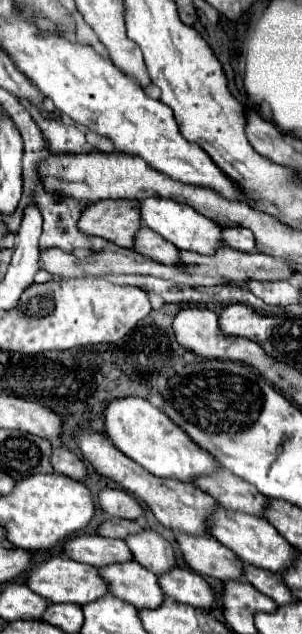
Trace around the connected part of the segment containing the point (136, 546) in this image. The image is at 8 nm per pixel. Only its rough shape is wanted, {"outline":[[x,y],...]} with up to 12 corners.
{"outline":[[156,531],[126,541],[134,561],[152,573],[176,565],[172,545]]}

